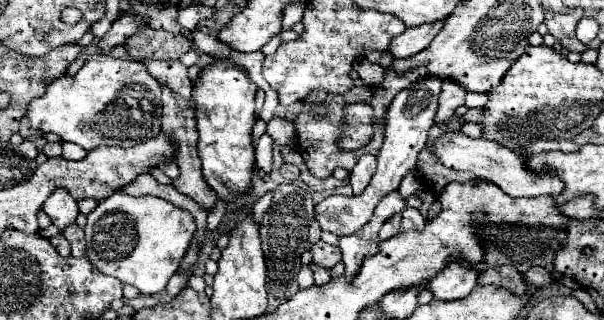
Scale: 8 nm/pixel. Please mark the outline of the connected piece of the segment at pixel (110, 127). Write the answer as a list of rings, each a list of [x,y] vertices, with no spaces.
[[[94,54],[74,76],[50,80],[44,94],[28,104],[26,116],[32,128],[54,132],[62,142],[74,142],[84,150],[102,144],[128,148],[160,134],[160,94],[162,88],[142,62]]]

